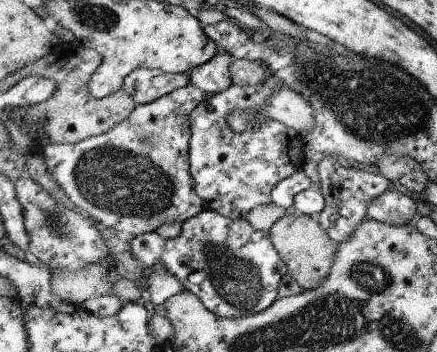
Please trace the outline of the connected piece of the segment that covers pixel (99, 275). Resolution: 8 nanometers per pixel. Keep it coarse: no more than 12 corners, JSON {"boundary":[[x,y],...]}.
{"boundary":[[111,257],[52,271],[53,293],[75,305],[112,296]]}

